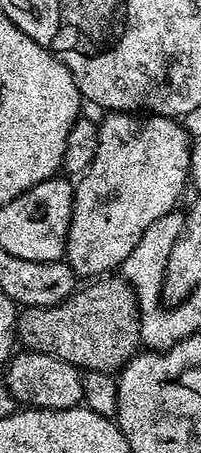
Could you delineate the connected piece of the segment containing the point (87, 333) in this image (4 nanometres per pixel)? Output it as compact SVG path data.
M114 277L87 282L86 288L75 290L63 303L25 308L17 316L17 342L27 351L60 357L83 372L121 372L131 357L139 354L142 315L130 284L121 277L110 278Z

